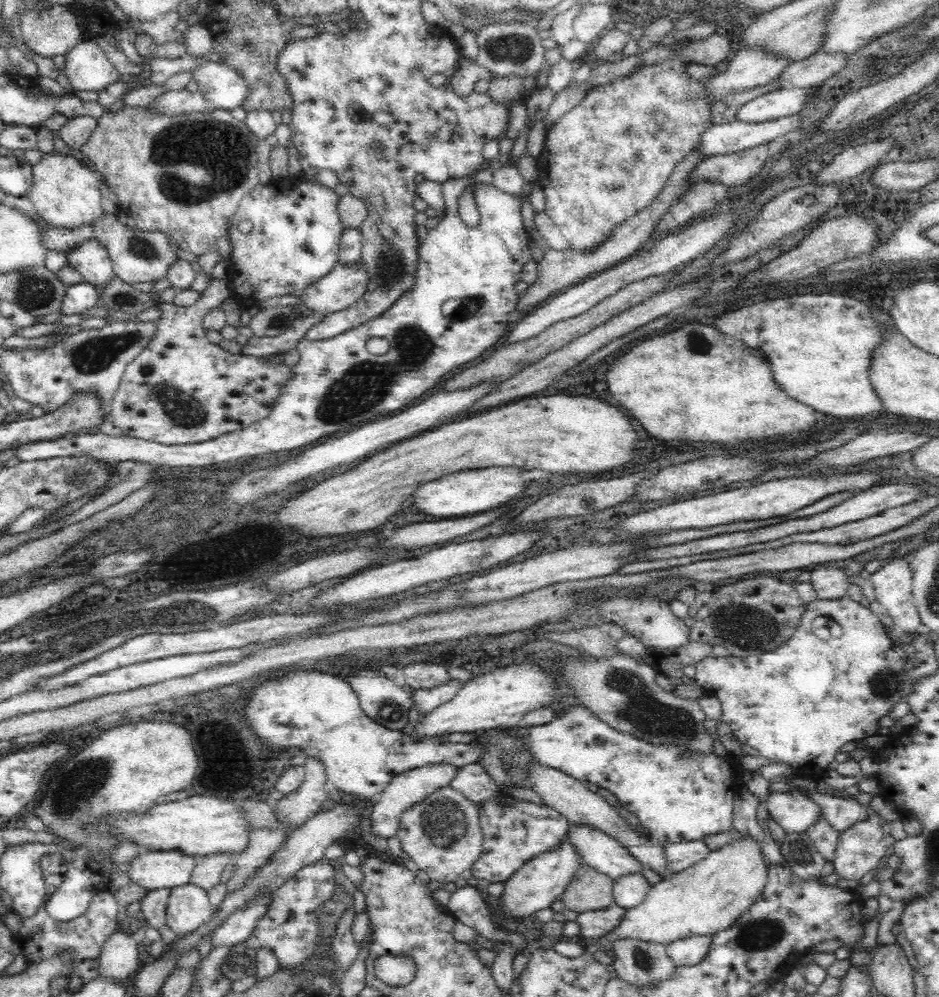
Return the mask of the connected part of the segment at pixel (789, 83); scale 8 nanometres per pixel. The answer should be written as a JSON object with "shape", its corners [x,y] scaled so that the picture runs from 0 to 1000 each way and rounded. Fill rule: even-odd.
{"shape":[[[869,51],[856,60],[841,62],[826,79],[831,87],[860,89],[871,86],[886,74],[895,72],[901,64],[903,64],[902,54]]]}

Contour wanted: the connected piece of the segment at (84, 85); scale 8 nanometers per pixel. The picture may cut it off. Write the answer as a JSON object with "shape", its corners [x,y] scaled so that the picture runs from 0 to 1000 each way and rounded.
{"shape":[[[91,33],[70,54],[66,74],[75,80],[80,90],[106,92],[115,84],[128,81],[128,73],[101,40]]]}

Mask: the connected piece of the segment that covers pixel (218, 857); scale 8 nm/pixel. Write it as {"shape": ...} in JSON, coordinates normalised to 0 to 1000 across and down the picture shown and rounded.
{"shape":[[[239,856],[212,859],[208,862],[209,869],[204,874],[202,886],[222,895],[236,887],[234,884],[236,873],[241,867],[249,864],[249,859],[245,856]]]}

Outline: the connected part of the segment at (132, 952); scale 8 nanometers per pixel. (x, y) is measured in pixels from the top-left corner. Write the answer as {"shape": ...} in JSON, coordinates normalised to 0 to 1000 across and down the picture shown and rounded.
{"shape":[[[130,928],[113,941],[105,961],[106,977],[121,983],[136,982],[147,972],[147,944]]]}

